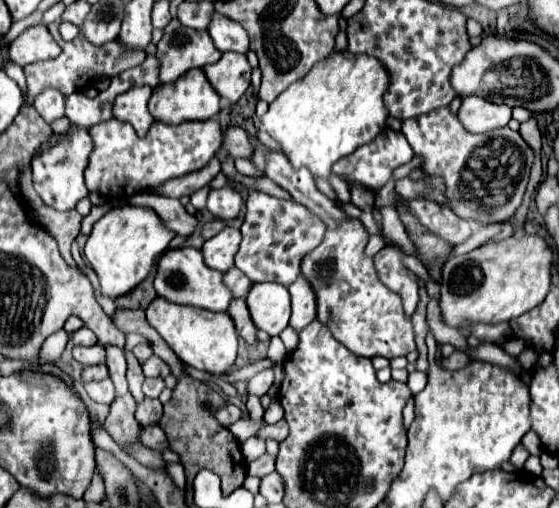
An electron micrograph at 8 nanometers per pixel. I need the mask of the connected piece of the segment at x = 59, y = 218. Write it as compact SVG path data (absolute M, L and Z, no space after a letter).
M41 207L37 213L39 213L39 219L41 219L41 225L59 243L59 251L65 257L65 261L69 261L69 265L75 265L75 261L71 257L71 243L79 235L79 223L81 223L83 217L77 211L59 213L59 211L49 209L49 207Z

